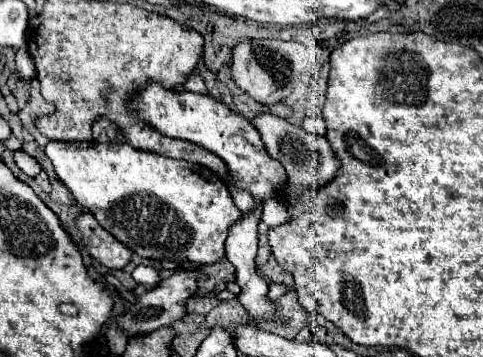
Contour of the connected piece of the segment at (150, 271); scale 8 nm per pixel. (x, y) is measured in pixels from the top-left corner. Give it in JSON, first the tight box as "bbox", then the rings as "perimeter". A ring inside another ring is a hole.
{"bbox":[133,266,159,286],"perimeter":[[[137,266],[133,270],[133,280],[137,284],[147,284],[147,286],[155,286],[159,284],[159,272],[153,268],[153,266]]]}

